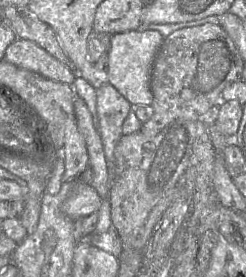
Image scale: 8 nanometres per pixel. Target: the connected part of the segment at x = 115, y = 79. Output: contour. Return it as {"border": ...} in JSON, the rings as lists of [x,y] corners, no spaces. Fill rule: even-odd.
{"border":[[[131,30],[111,35],[108,51],[108,82],[113,85],[131,105],[148,105],[153,101],[150,89],[151,68],[164,37],[157,30]]]}

